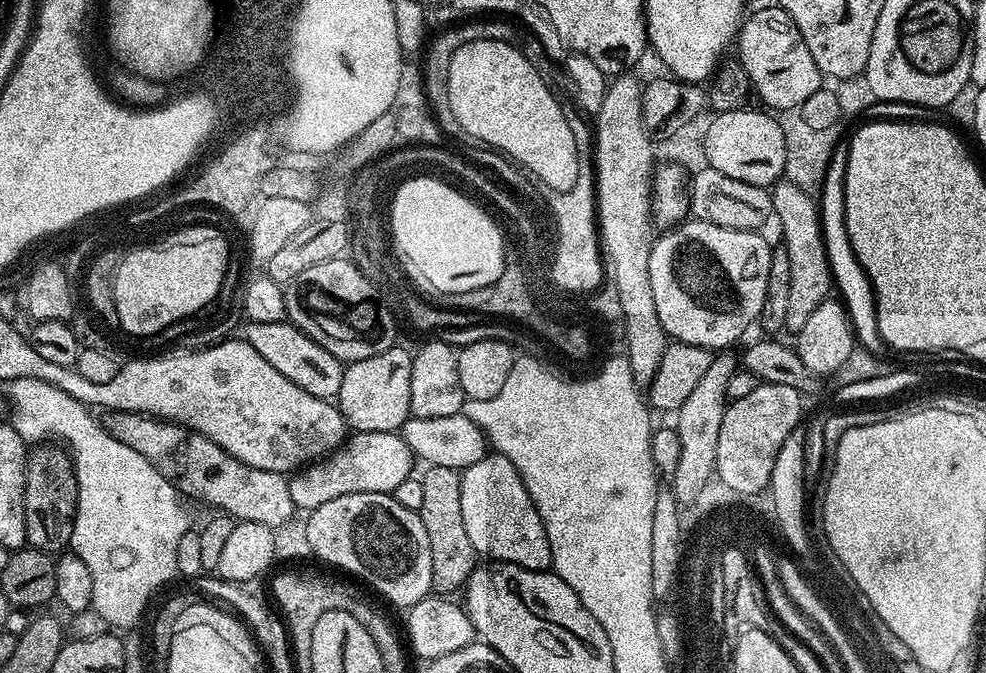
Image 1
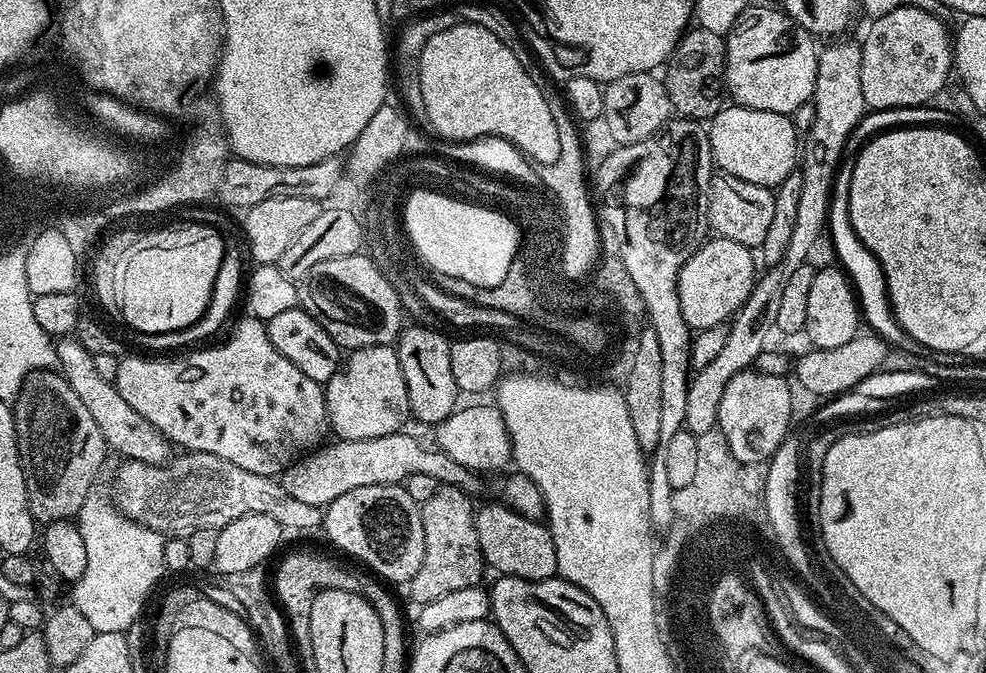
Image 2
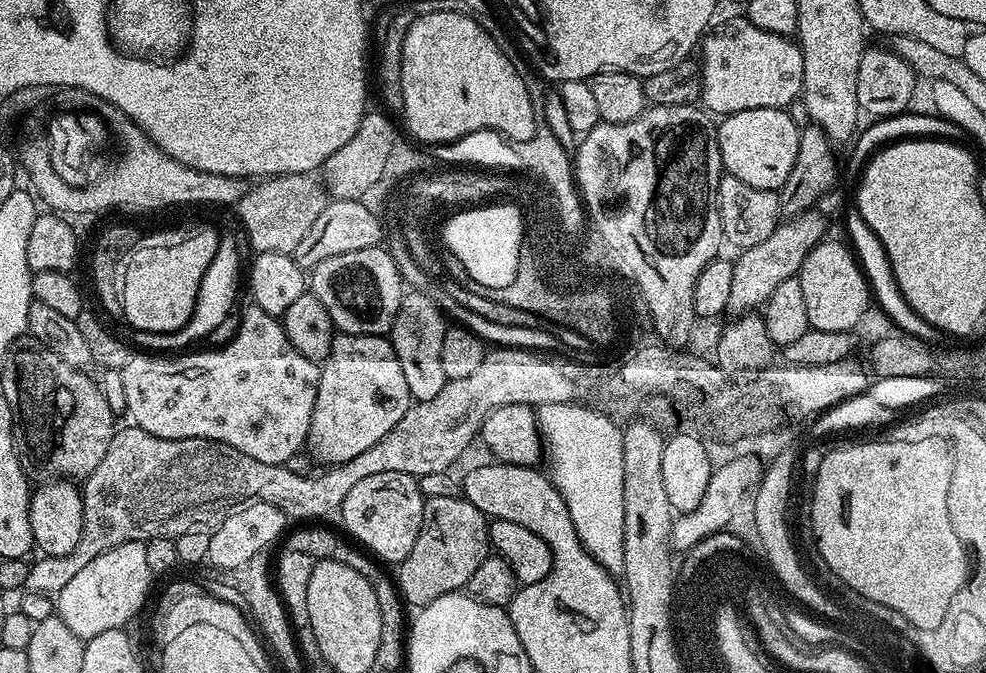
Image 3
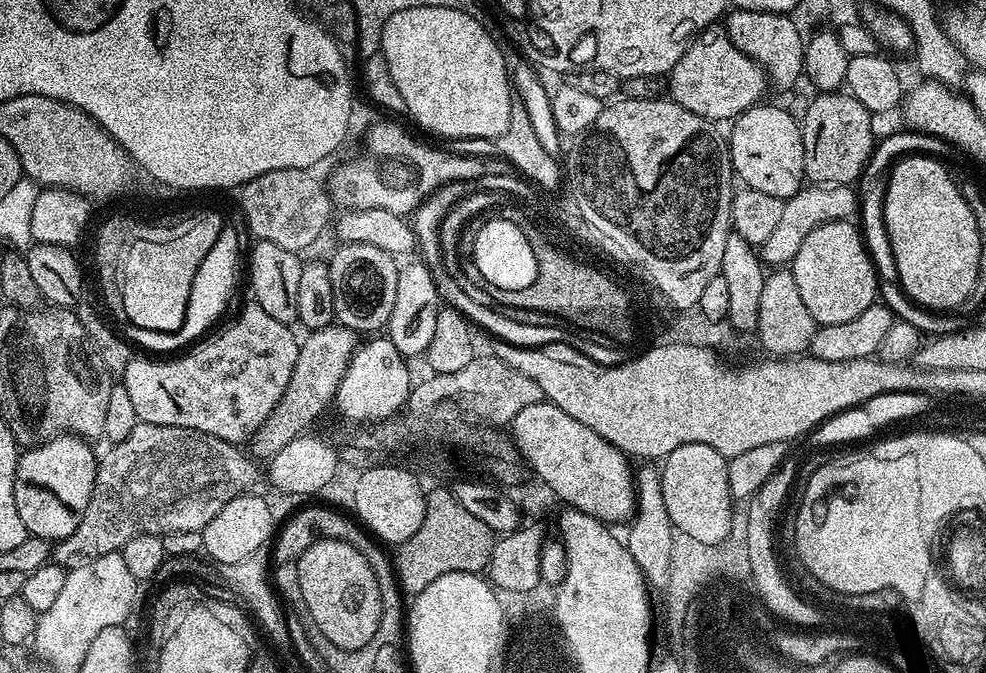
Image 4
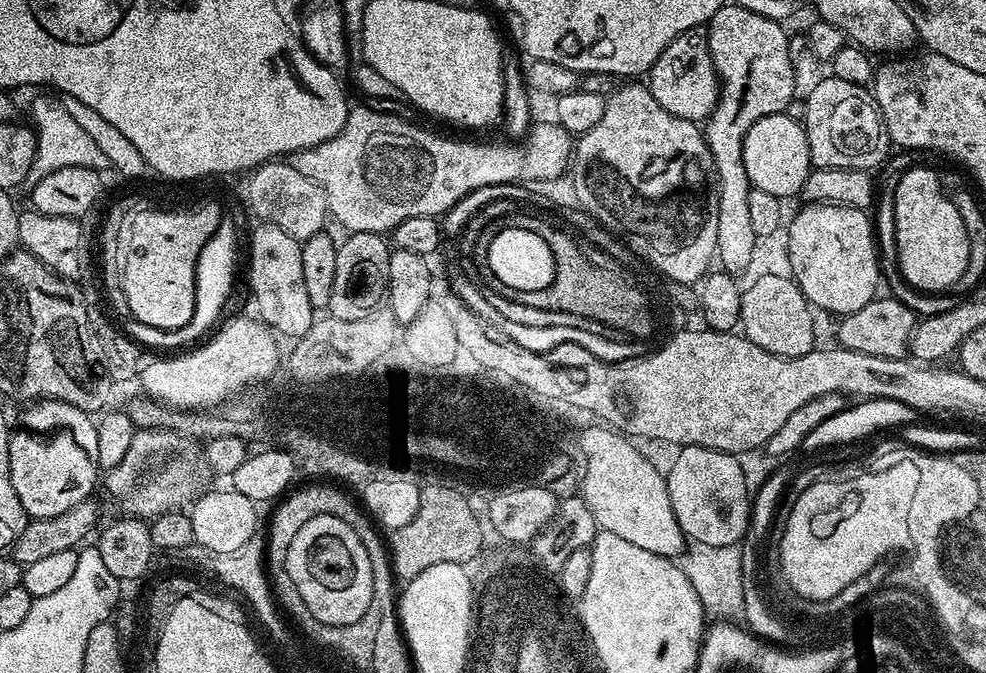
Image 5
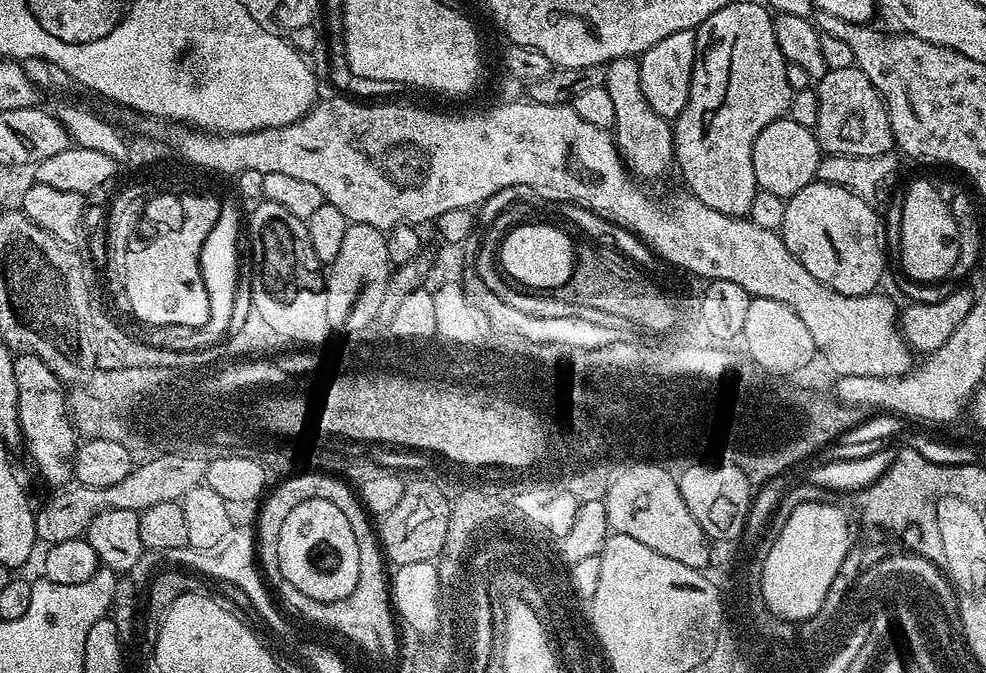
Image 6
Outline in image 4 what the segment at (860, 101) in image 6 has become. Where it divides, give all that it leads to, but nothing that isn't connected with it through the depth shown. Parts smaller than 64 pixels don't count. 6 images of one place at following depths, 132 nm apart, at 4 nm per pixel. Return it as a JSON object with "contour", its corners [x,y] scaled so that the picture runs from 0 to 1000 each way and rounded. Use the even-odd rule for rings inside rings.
{"contour":[[[859,135],[832,137],[825,141],[819,150],[817,175],[811,184],[811,198],[815,212],[815,266],[819,273],[859,273],[867,275],[872,266],[874,253],[882,235],[886,218],[886,201],[884,202],[885,168],[870,152],[870,146],[861,143]]]}

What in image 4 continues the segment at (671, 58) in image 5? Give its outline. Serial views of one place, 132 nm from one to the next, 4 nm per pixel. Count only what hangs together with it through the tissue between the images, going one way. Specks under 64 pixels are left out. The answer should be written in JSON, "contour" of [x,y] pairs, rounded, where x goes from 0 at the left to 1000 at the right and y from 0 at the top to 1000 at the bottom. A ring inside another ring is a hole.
{"contour":[[[734,39],[708,49],[675,113],[675,137],[684,153],[723,181],[741,181],[759,160],[766,160],[772,153],[775,125],[775,103],[744,68]]]}

